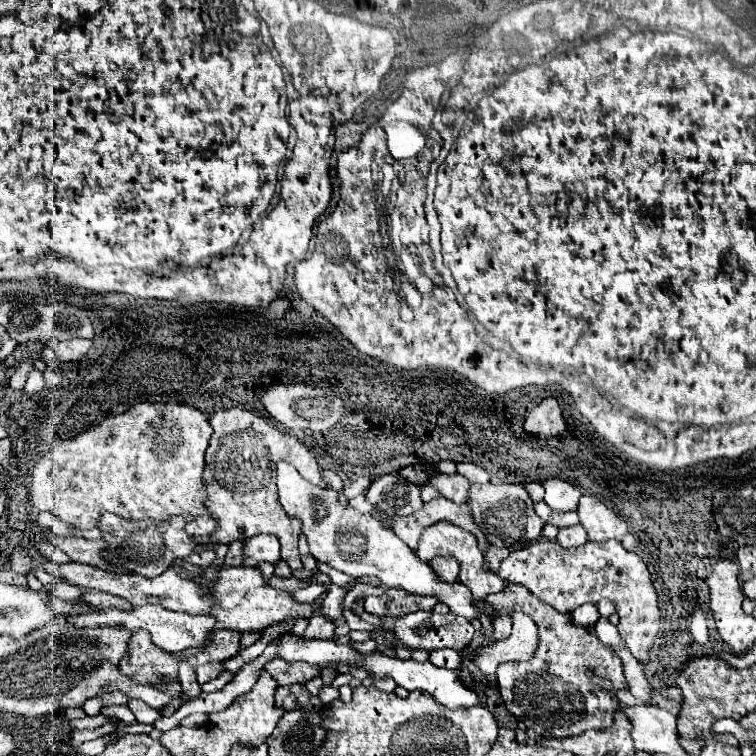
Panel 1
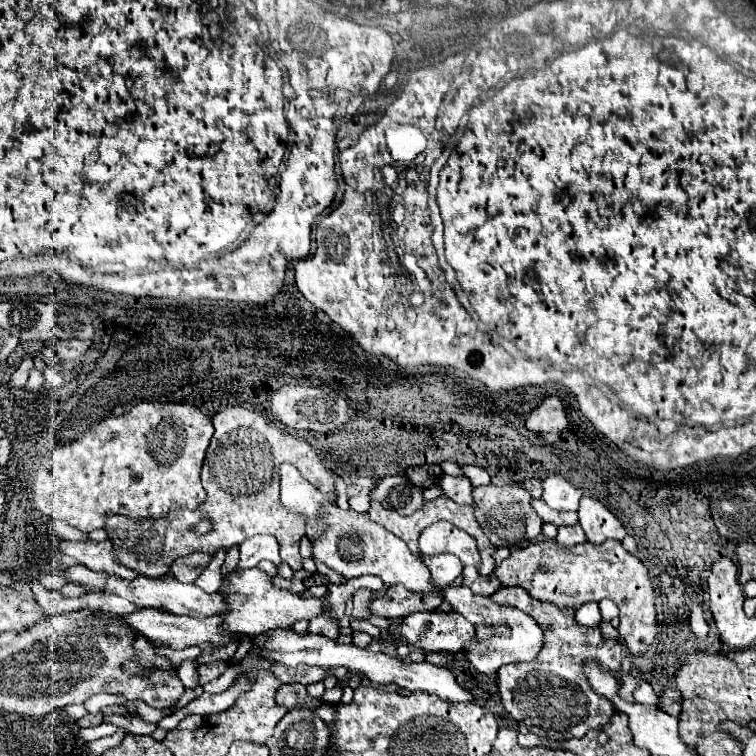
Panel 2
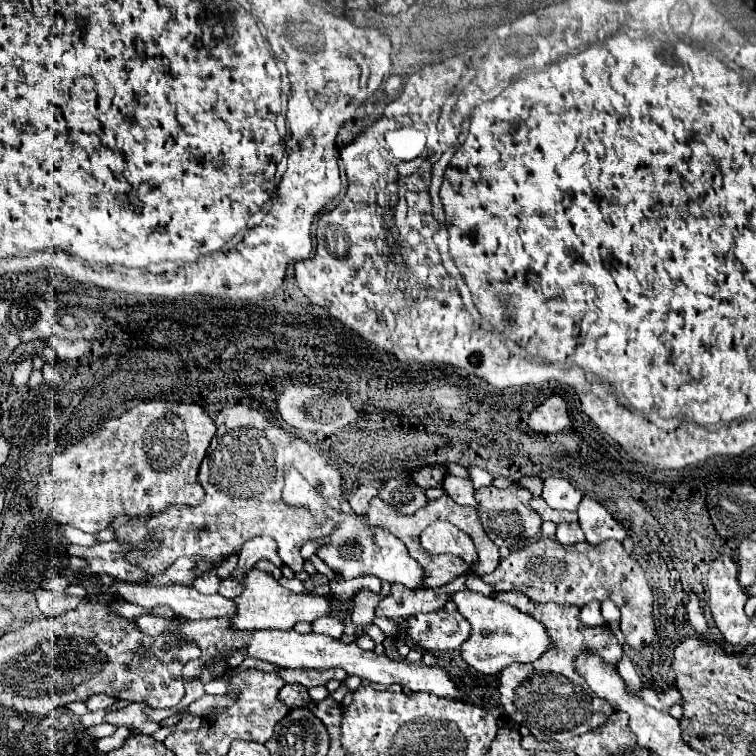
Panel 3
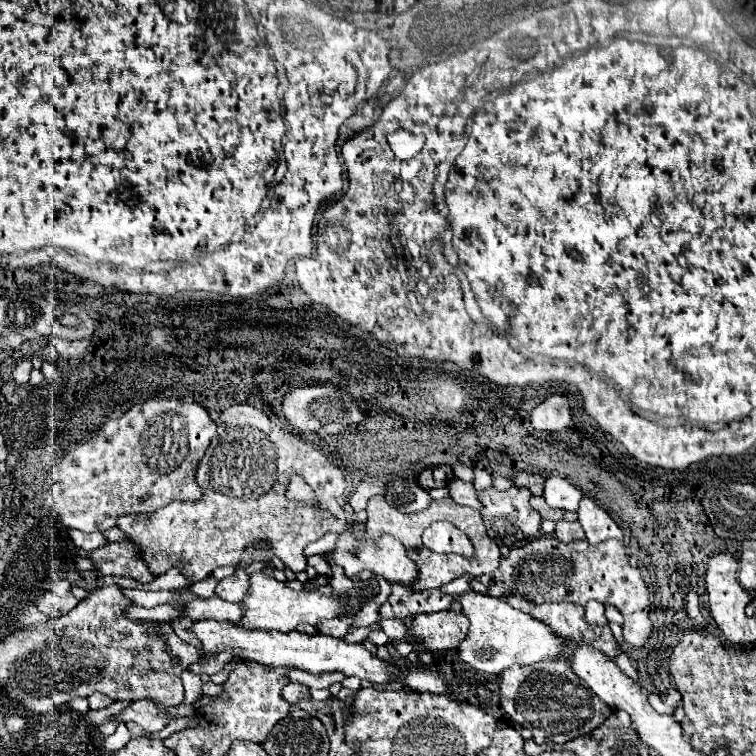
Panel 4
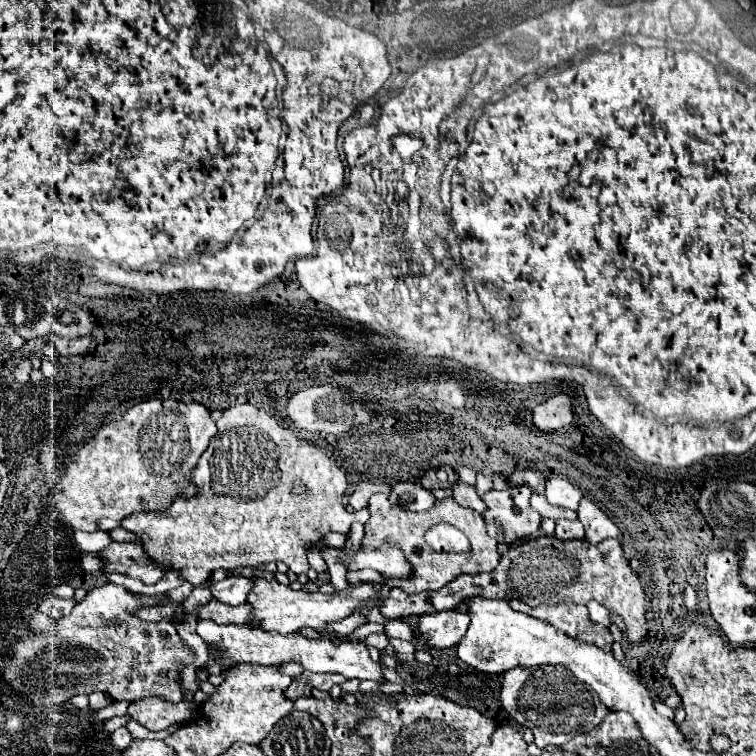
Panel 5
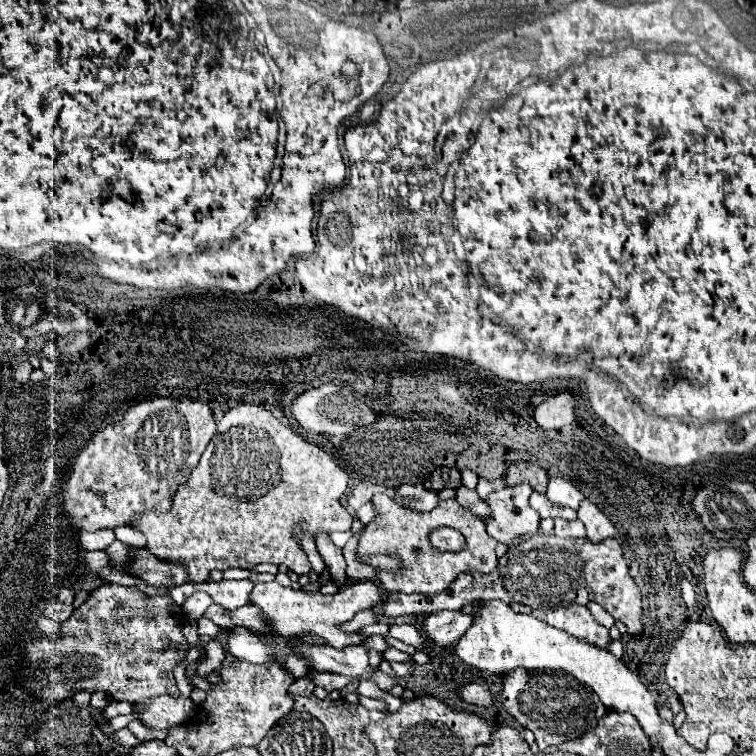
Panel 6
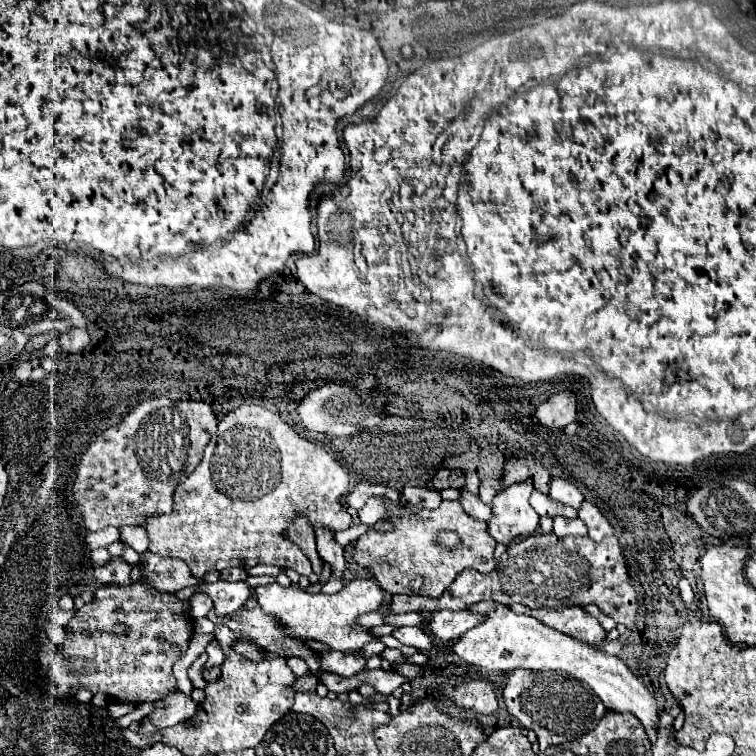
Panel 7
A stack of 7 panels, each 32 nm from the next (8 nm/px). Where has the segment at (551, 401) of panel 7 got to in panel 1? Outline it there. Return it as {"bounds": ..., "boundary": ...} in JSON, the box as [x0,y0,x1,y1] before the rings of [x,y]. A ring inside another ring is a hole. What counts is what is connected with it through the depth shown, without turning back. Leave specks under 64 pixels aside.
{"bounds":[524,398,566,436],"boundary":[[[546,398],[542,404],[538,404],[524,420],[524,430],[528,434],[536,436],[558,436],[566,430],[562,408],[556,398]]]}

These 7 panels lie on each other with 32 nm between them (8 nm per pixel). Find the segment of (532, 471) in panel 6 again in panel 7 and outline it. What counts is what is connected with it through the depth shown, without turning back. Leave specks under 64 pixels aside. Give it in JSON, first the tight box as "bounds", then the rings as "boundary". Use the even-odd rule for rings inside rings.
{"bounds":[502,460,550,494],"boundary":[[[508,460],[506,468],[504,468],[504,476],[502,476],[502,486],[508,488],[516,482],[524,482],[524,480],[532,480],[534,488],[542,494],[548,492],[548,482],[550,482],[550,474],[542,464],[536,464],[532,460]]]}

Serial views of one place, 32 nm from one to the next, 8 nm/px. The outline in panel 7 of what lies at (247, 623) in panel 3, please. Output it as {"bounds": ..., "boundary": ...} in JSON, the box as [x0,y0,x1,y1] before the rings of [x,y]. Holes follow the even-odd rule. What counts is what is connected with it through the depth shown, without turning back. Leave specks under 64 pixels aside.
{"bounds":[254,578,384,650],"boundary":[[[372,578],[352,580],[332,596],[322,592],[311,594],[300,588],[282,588],[280,584],[272,582],[266,586],[256,586],[254,598],[260,608],[274,616],[282,624],[282,630],[292,638],[316,638],[334,650],[360,650],[376,636],[365,628],[356,628],[356,618],[358,614],[377,611],[382,606],[384,592]]]}

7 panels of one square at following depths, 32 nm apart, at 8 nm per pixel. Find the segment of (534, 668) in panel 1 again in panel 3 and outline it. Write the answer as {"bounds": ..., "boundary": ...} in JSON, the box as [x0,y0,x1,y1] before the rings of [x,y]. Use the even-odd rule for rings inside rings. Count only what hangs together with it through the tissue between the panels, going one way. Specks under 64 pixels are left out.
{"bounds":[492,590,624,742],"boundary":[[[520,590],[496,592],[492,598],[504,604],[510,604],[520,612],[526,612],[532,618],[536,618],[548,630],[548,638],[552,640],[552,648],[548,648],[536,662],[510,664],[500,670],[498,690],[500,690],[500,702],[506,714],[514,722],[526,726],[538,740],[548,740],[548,742],[550,740],[566,742],[574,736],[582,736],[584,732],[600,728],[610,718],[614,708],[606,700],[600,700],[600,696],[596,696],[588,688],[588,684],[578,674],[574,664],[580,654],[590,652],[590,654],[598,654],[606,664],[618,666],[624,650],[618,644],[616,636],[602,626],[596,626],[596,628],[584,626],[578,620],[580,608],[572,608],[568,604],[566,606],[552,604],[552,602],[540,604],[524,596],[524,592]]]}

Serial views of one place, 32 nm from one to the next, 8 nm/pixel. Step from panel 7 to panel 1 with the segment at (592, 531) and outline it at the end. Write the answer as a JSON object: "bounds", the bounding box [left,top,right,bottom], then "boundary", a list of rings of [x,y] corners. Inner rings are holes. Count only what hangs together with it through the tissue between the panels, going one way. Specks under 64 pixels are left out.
{"bounds":[578,494,628,542],"boundary":[[[584,494],[580,498],[578,516],[580,516],[580,524],[588,534],[588,540],[594,542],[622,540],[624,534],[628,534],[626,522],[604,502],[600,502],[596,496]]]}

